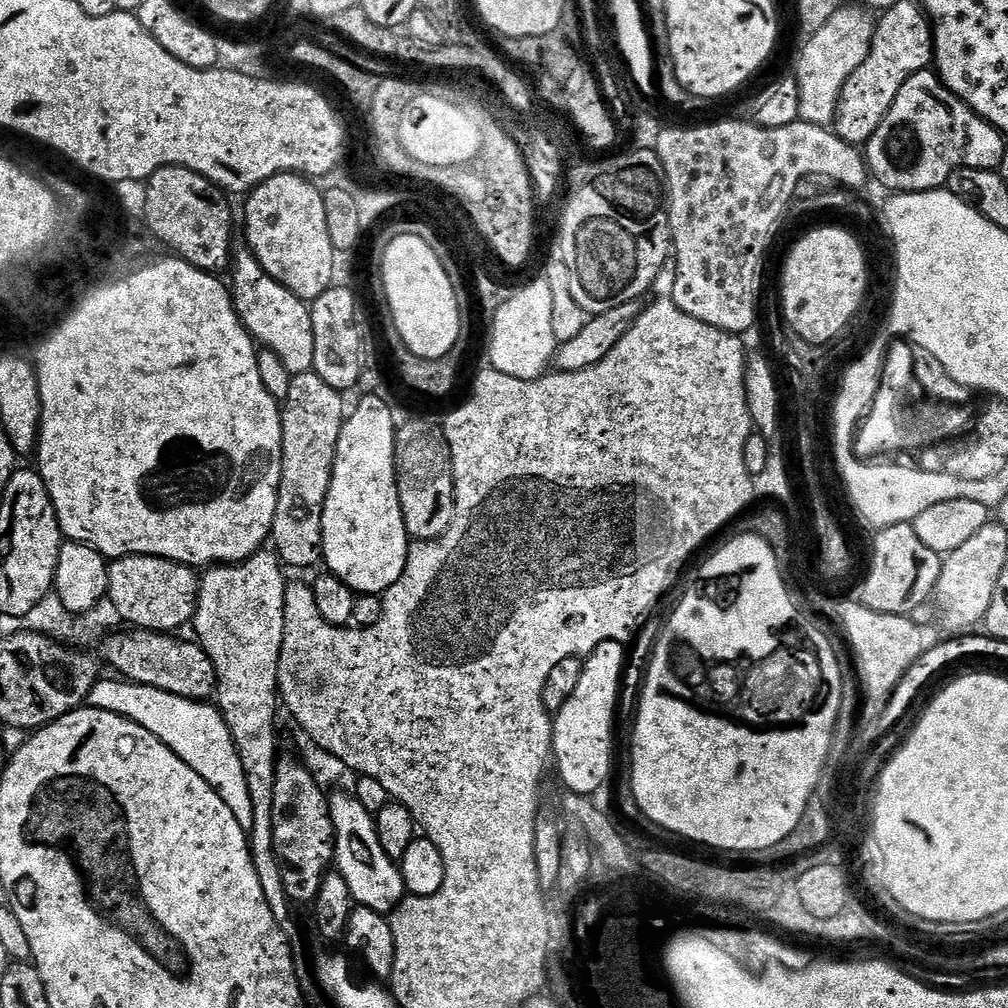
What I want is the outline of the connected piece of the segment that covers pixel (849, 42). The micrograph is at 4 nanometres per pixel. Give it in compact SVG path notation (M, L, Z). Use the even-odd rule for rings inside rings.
M842 6L818 30L818 34L807 37L803 42L804 49L796 60L794 75L800 91L800 120L805 124L829 127L835 121L838 110L838 98L846 80L866 62L866 54L870 54L870 44L874 38L876 20L873 13L863 6L848 8Z

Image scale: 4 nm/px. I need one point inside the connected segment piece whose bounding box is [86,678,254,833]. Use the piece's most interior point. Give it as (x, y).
(195, 730)

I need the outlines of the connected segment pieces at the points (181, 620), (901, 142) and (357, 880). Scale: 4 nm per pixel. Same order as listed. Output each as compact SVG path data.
M123 556L121 560L112 560L108 565L107 597L118 606L118 611L125 625L146 632L175 633L175 628L183 624L191 625L197 610L197 594L199 592L199 575L195 569L173 560L163 560L157 556Z
M925 70L911 76L906 86L898 90L898 98L894 98L890 114L882 118L882 126L874 130L873 136L866 143L866 159L874 180L885 184L889 193L935 192L943 189L950 174L960 168L999 169L1002 158L1006 155L1004 140L1005 133L999 132L994 125L982 119L964 100L959 100L940 81L935 71Z
M333 791L328 801L328 809L332 811L332 825L336 831L335 867L349 884L352 899L359 907L391 914L401 907L406 896L404 879L397 861L388 857L383 850L376 833L374 816L363 808L355 795L348 793L347 796L338 791Z

